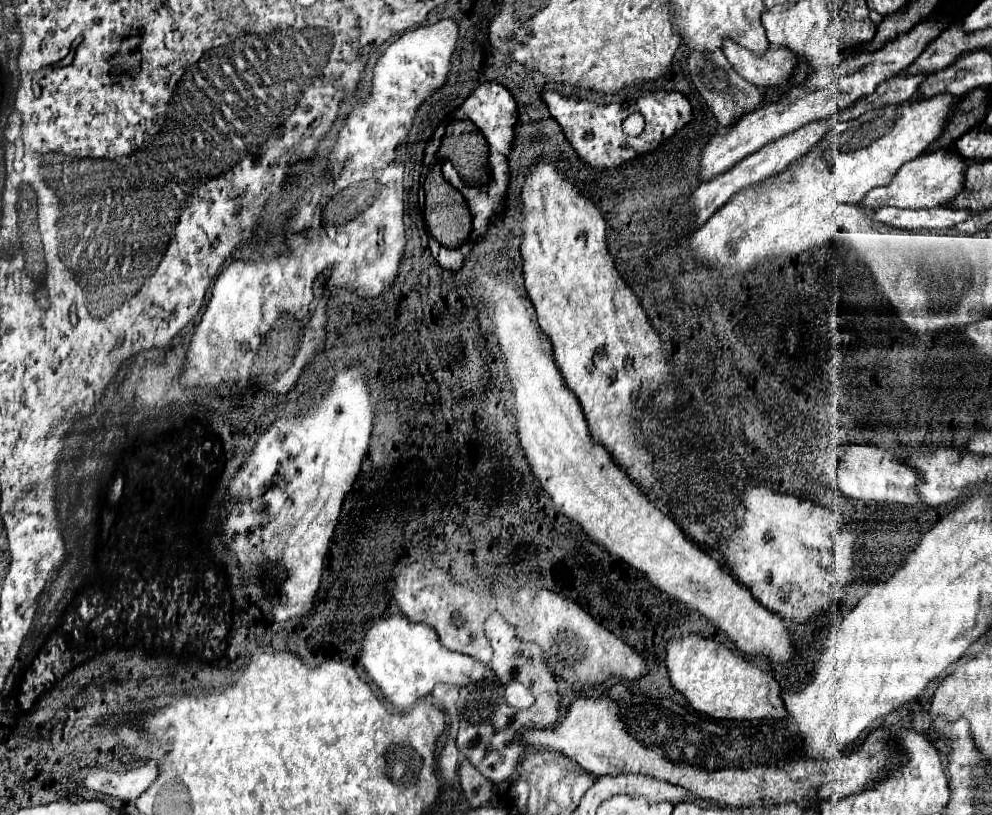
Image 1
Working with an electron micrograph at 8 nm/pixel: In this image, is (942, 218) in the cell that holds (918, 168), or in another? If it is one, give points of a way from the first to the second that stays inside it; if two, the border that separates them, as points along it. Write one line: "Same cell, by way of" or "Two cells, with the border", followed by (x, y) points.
Two cells, with the border (874, 210), (886, 206), (898, 207), (899, 209), (904, 210), (928, 209), (931, 207), (944, 206)

